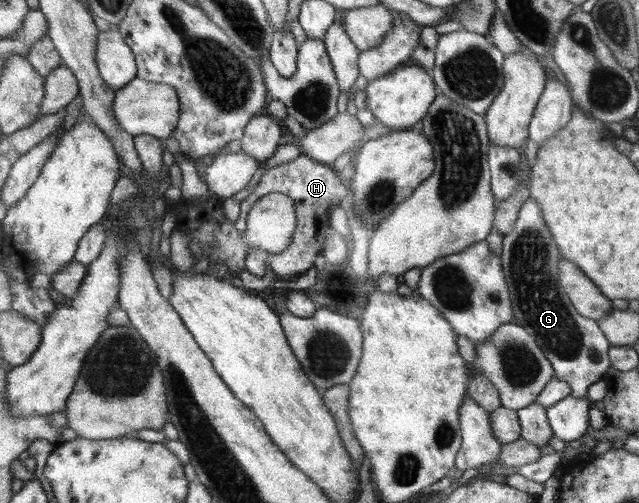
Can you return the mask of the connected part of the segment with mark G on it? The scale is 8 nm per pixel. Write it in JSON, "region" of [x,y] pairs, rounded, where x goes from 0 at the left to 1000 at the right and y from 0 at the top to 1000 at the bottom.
{"region":[[[826,392],[818,410],[814,412],[811,433],[806,437],[801,457],[787,473],[782,513],[792,569],[795,569],[800,596],[804,600],[801,604],[804,642],[823,654],[823,660],[836,670],[837,680],[842,682],[854,712],[862,720],[869,740],[867,750],[892,767],[892,787],[917,793],[923,767],[939,755],[956,730],[953,714],[956,684],[934,640],[911,630],[886,588],[873,553],[873,515],[879,511],[867,477],[864,477],[865,465],[853,443],[847,414],[833,392]]]}

